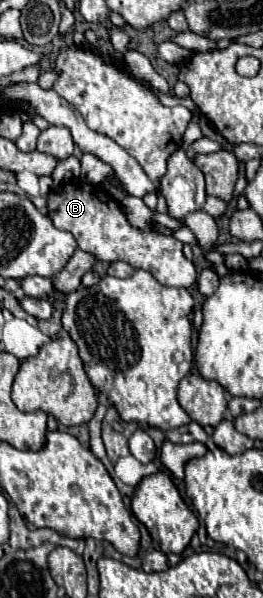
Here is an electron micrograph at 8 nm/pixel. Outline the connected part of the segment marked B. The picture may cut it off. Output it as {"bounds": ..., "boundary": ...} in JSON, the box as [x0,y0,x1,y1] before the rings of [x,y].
{"bounds":[47,182,197,288],"boundary":[[[85,182],[67,184],[59,190],[49,192],[47,208],[55,228],[71,232],[79,248],[87,254],[93,254],[101,262],[123,260],[133,268],[151,272],[157,282],[173,288],[189,288],[197,280],[195,266],[183,256],[183,244],[177,238],[133,228],[127,222],[117,200],[101,186],[91,186]]]}

